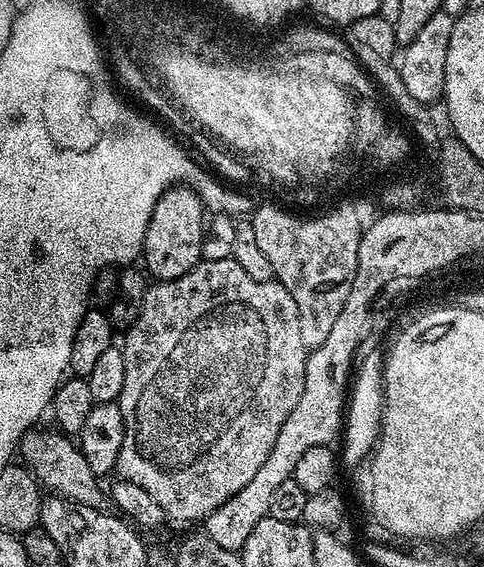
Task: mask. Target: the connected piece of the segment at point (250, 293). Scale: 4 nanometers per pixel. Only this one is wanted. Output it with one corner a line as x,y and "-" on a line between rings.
225,255
218,261
202,259
187,275
174,281
159,281
148,286
145,298
140,307
138,319
124,334
126,373
123,375
123,391
116,403
123,415
123,447
119,447
119,459
116,472
124,480
143,487
159,507
163,507
166,518
177,521
204,522
220,505
227,503
235,491
243,491
247,483
251,483
259,467
267,463
267,455
271,455
271,447
275,447
275,439
279,431
283,431
283,423
287,423
287,415
295,411
295,403
303,395
303,379
305,378
305,358
307,350
303,343
303,335
299,332
299,307
295,307
295,299
276,279
257,281
232,256

